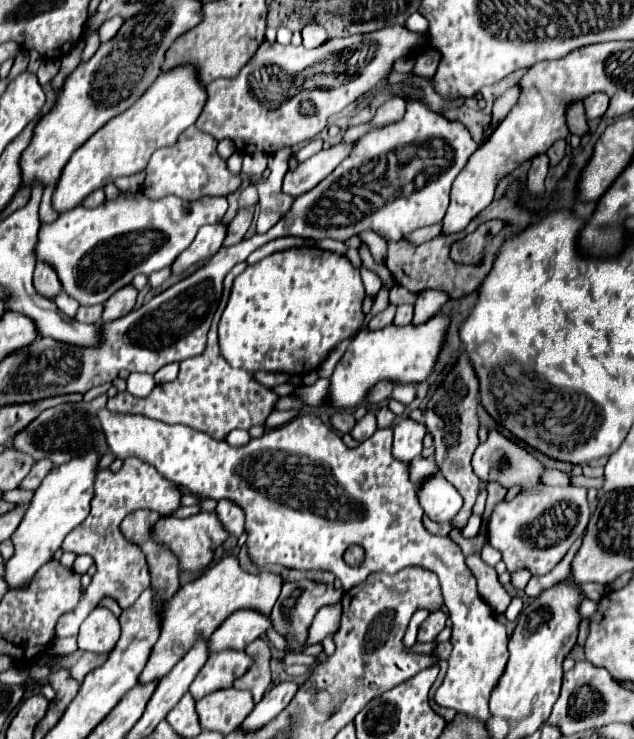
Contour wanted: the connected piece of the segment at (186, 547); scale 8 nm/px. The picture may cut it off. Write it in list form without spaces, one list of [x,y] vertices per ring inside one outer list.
[[[197,513],[187,519],[175,519],[175,517],[161,517],[157,525],[153,525],[153,541],[159,545],[165,545],[173,551],[173,555],[179,559],[179,571],[205,571],[215,555],[215,549],[227,539],[227,531],[219,523],[215,513]]]

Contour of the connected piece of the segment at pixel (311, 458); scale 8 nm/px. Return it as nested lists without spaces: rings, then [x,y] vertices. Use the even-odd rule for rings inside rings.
[[[101,409],[99,415],[109,449],[115,457],[137,457],[153,465],[165,479],[183,487],[189,493],[199,497],[211,497],[215,501],[229,499],[245,511],[245,535],[247,535],[247,553],[255,567],[265,565],[283,565],[287,569],[319,569],[329,571],[341,579],[345,589],[351,589],[367,579],[369,573],[397,573],[409,565],[421,565],[441,579],[441,591],[445,607],[449,609],[449,619],[453,621],[451,633],[451,657],[449,671],[443,685],[435,693],[435,701],[443,707],[453,707],[457,713],[477,717],[487,721],[489,717],[489,695],[497,679],[503,675],[507,665],[507,631],[497,621],[493,609],[481,599],[477,591],[475,575],[465,565],[461,547],[449,537],[431,535],[423,523],[423,509],[417,501],[417,489],[409,481],[409,463],[397,461],[391,453],[391,429],[377,429],[369,439],[359,443],[355,449],[349,449],[341,437],[325,425],[315,415],[301,415],[293,421],[269,429],[259,439],[251,439],[247,445],[231,447],[227,441],[217,441],[203,431],[197,431],[187,425],[167,425],[163,421],[141,417],[141,415],[123,415],[109,413]],[[349,545],[361,545],[365,549],[365,561],[359,567],[349,567],[343,561],[343,553]]]

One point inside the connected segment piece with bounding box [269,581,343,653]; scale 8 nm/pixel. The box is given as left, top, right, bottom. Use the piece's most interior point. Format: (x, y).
(292, 615)

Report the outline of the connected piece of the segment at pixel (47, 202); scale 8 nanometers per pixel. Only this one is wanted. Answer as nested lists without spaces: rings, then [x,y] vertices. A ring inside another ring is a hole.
[[[47,187],[43,191],[43,201],[41,201],[41,209],[39,209],[39,215],[41,215],[41,221],[53,221],[57,217],[57,211],[53,213],[53,207],[51,207],[51,193],[53,193],[53,187]]]

